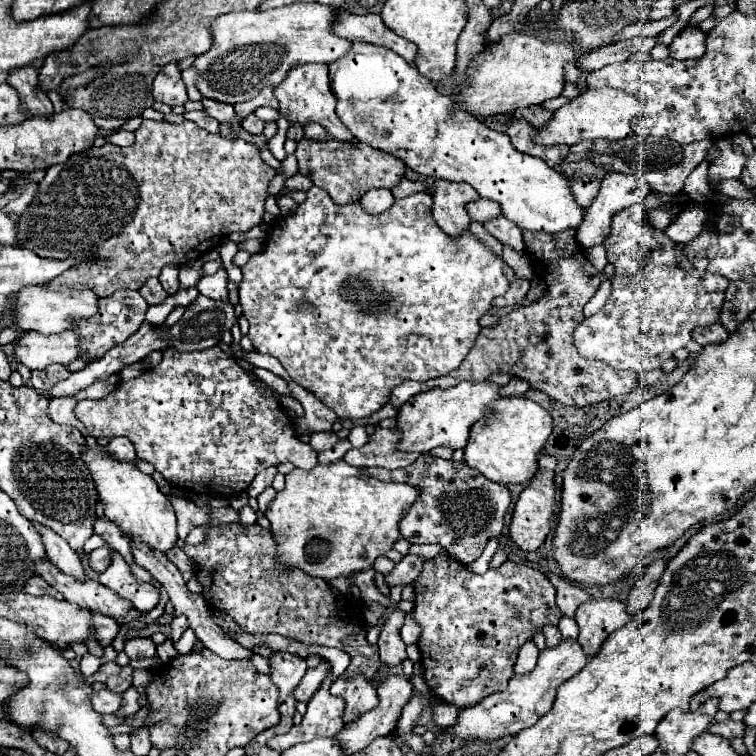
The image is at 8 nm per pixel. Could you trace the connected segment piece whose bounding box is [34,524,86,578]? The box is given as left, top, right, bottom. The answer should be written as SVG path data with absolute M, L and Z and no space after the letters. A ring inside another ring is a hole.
M36 524L34 528L42 536L42 544L44 544L46 556L48 556L48 560L52 564L56 564L68 576L86 578L86 572L84 572L80 556L66 544L66 540L62 540L58 534L50 532L50 528L42 528L42 524Z

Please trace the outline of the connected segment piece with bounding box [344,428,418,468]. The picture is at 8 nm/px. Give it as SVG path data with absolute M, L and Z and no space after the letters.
M378 428L368 444L364 444L362 448L352 448L344 456L344 460L350 466L358 466L358 468L362 468L362 466L380 466L380 468L410 466L410 464L414 464L414 460L418 460L418 454L398 452L396 444L398 444L400 436L402 434L398 430Z

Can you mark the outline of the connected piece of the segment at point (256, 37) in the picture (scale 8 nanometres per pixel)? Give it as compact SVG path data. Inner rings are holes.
M318 2L290 4L266 12L244 10L218 16L212 24L214 48L194 60L198 70L196 88L202 98L220 100L226 104L246 102L264 86L278 86L286 74L308 62L330 64L350 50L350 42L332 34L330 26L336 18L334 6Z

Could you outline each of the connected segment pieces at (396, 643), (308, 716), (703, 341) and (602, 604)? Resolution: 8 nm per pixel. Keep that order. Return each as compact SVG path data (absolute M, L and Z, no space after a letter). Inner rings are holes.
M394 610L394 614L382 626L378 648L380 648L380 660L388 668L394 668L406 660L406 644L400 638L402 624L404 624L404 612Z
M328 674L324 684L318 688L318 692L308 702L308 710L300 724L294 724L290 732L276 736L268 740L268 748L276 752L284 752L286 748L298 744L298 742L310 742L314 738L330 738L336 736L342 728L342 712L344 712L344 700L330 694L330 686L336 678Z
M720 322L710 324L710 326L698 326L692 332L692 340L698 342L700 346L706 346L712 342L724 342L726 338L728 338L728 332L726 332L726 328L722 328Z
M592 600L582 604L576 612L576 622L580 626L578 644L586 652L586 656L598 654L602 642L632 616L624 610L624 604L618 600Z

